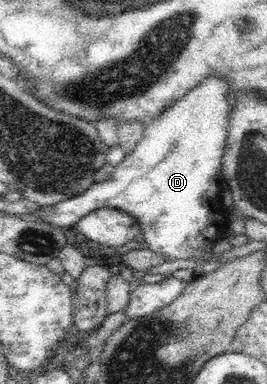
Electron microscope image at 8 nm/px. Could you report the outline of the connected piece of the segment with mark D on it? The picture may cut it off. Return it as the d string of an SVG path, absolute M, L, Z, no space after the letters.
M211 75L198 87L189 91L173 105L169 105L161 115L146 124L144 136L123 161L114 167L112 176L103 182L95 182L81 195L65 199L52 206L44 206L33 212L41 222L49 223L53 227L74 226L83 215L95 209L116 209L124 211L133 217L141 228L140 238L144 239L146 247L164 255L168 259L207 259L213 252L199 252L202 248L212 248L220 241L222 232L227 228L228 210L221 202L221 193L225 189L225 178L222 164L226 149L229 129L229 85L223 79Z

